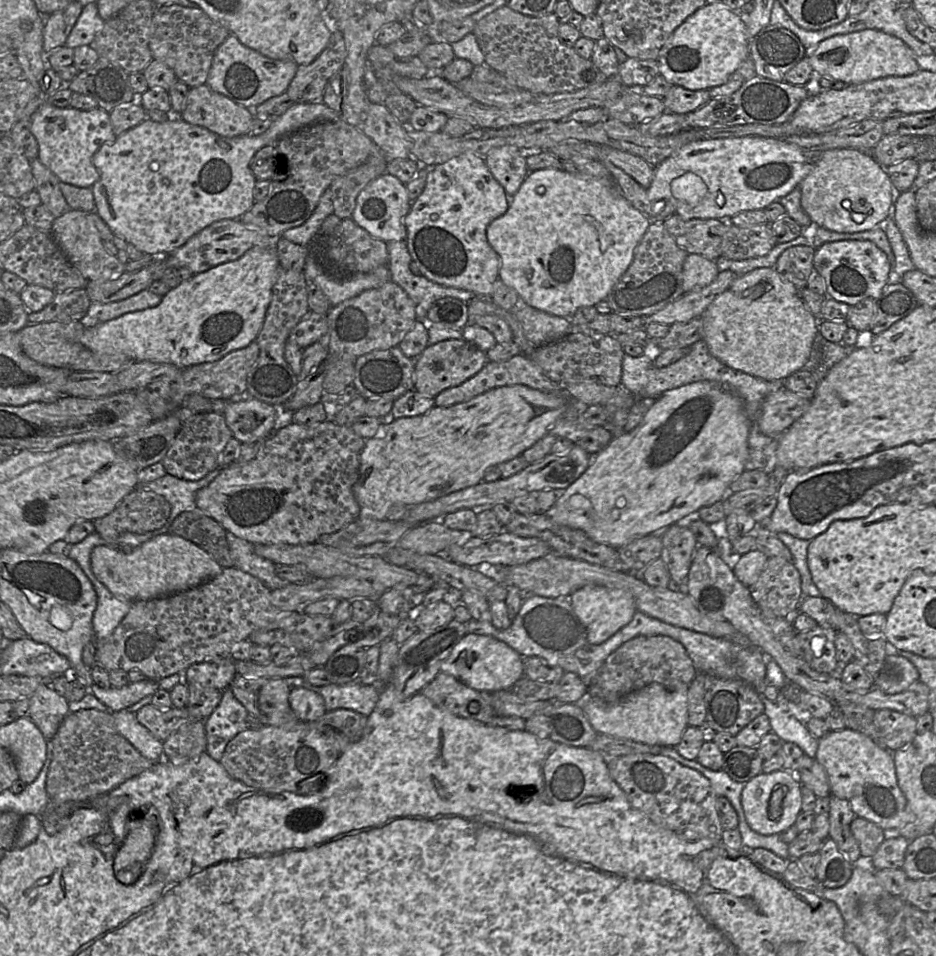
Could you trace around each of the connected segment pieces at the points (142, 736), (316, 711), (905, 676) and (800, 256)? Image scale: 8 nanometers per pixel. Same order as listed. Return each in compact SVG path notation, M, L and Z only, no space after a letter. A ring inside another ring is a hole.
M123 709L113 712L117 731L127 739L139 753L152 762L163 759L163 742L155 738L139 723L136 714Z
M304 687L291 688L289 703L299 722L315 723L327 712L322 696Z
M886 655L883 667L870 690L879 689L885 694L897 694L919 681L916 667L905 657Z
M809 245L792 246L778 257L775 270L798 290L807 287L810 276L814 273L815 249Z

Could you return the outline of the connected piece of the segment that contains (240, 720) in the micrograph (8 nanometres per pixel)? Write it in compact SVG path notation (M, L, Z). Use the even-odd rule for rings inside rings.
M225 689L218 706L204 721L207 738L206 753L220 761L230 740L238 733L249 729L251 716L247 709Z

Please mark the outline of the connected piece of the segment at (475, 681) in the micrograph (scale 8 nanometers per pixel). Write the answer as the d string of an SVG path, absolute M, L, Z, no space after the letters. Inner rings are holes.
M467 633L442 661L440 671L478 691L508 690L524 676L523 657L506 643L492 636Z

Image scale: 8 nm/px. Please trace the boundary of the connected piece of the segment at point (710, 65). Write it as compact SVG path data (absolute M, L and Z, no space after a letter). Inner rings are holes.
M706 3L678 26L659 52L659 74L671 85L688 90L711 89L726 83L749 57L745 22L733 10Z

